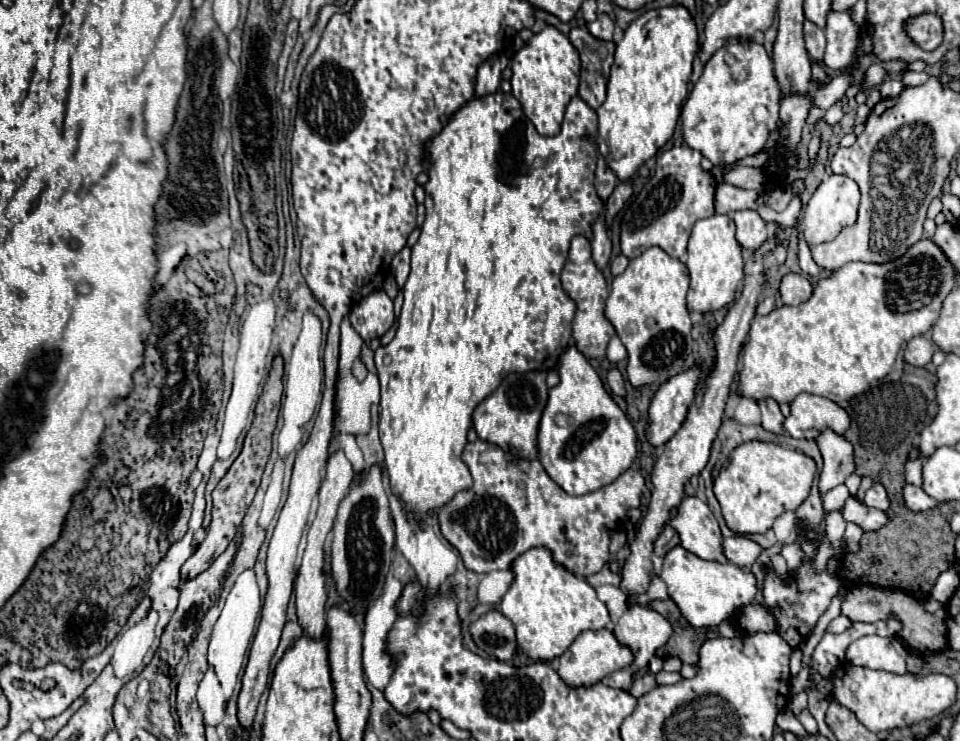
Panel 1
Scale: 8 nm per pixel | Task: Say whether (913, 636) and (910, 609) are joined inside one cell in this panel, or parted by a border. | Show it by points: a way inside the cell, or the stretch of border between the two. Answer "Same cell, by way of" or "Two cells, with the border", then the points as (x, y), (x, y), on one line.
Same cell, by way of (915, 623)

